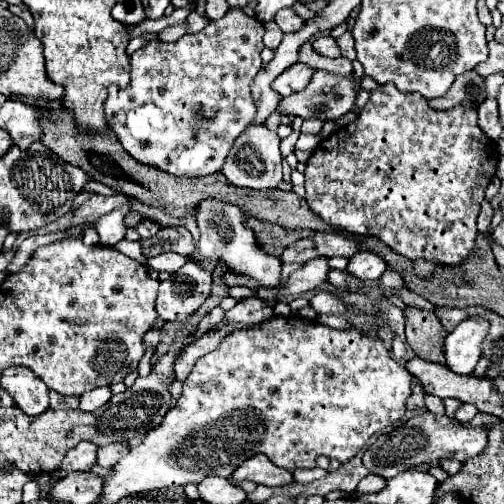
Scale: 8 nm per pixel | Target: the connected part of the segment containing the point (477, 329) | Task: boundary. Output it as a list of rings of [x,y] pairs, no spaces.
[[[480,317],[462,321],[446,339],[444,355],[446,367],[456,375],[472,375],[480,359],[480,343],[488,331],[488,323]]]

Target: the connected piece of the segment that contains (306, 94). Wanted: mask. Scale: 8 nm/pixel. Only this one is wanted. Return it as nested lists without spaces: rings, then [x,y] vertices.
[[[314,71],[312,81],[306,89],[294,93],[280,100],[278,107],[283,114],[291,114],[302,119],[340,119],[346,115],[356,101],[354,91],[354,79],[348,77],[336,77],[332,75],[332,83],[328,81],[326,71]]]

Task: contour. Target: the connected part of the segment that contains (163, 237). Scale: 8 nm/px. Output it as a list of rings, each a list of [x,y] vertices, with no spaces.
[[[162,227],[154,237],[142,241],[144,257],[156,257],[164,251],[174,251],[180,255],[192,255],[194,241],[184,227]]]

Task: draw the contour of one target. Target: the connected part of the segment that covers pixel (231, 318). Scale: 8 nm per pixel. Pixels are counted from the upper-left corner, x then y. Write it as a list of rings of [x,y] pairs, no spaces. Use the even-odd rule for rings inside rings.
[[[248,297],[248,299],[240,299],[236,303],[234,309],[230,309],[230,313],[226,315],[226,319],[216,327],[224,327],[228,323],[262,323],[266,319],[272,317],[272,307],[264,307],[264,303],[260,303],[260,299],[254,299],[254,297]]]

